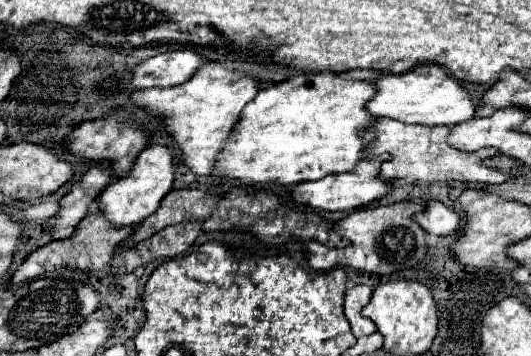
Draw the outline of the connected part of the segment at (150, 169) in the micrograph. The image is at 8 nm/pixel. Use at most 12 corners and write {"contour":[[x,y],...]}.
{"contour":[[149,145],[97,199],[117,227],[135,225],[173,189],[173,147]]}

